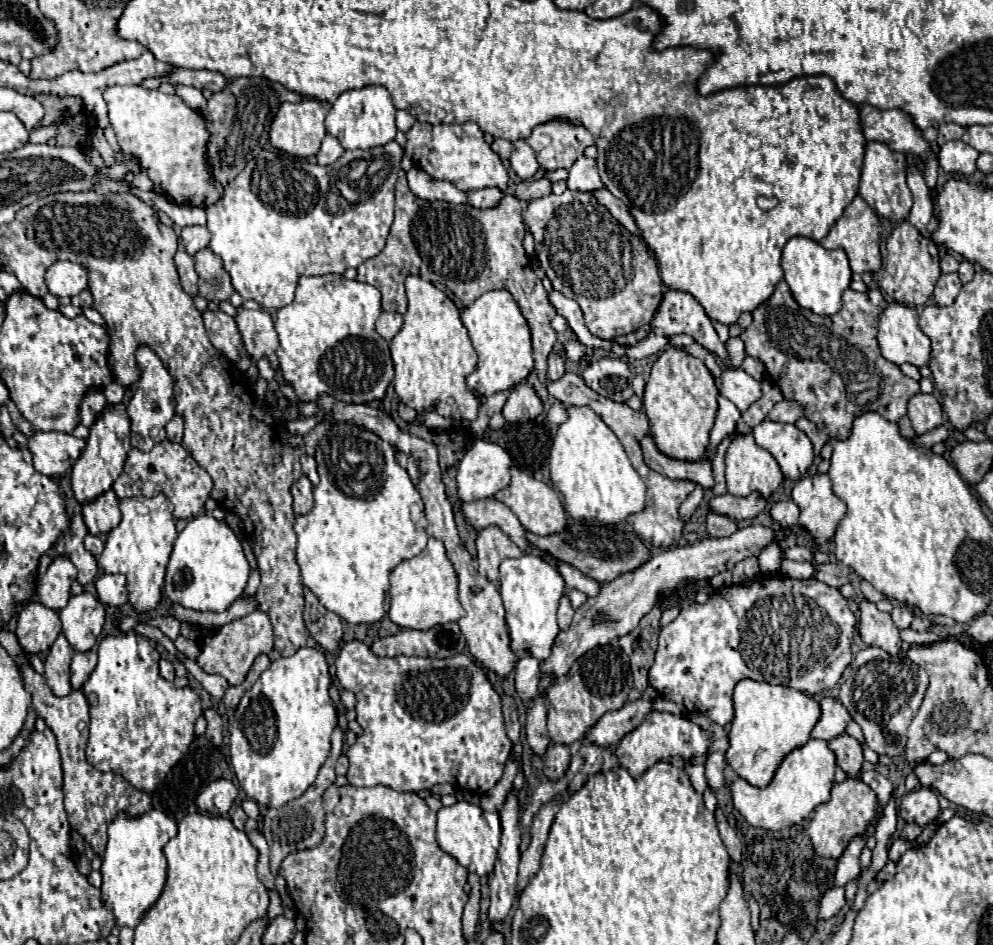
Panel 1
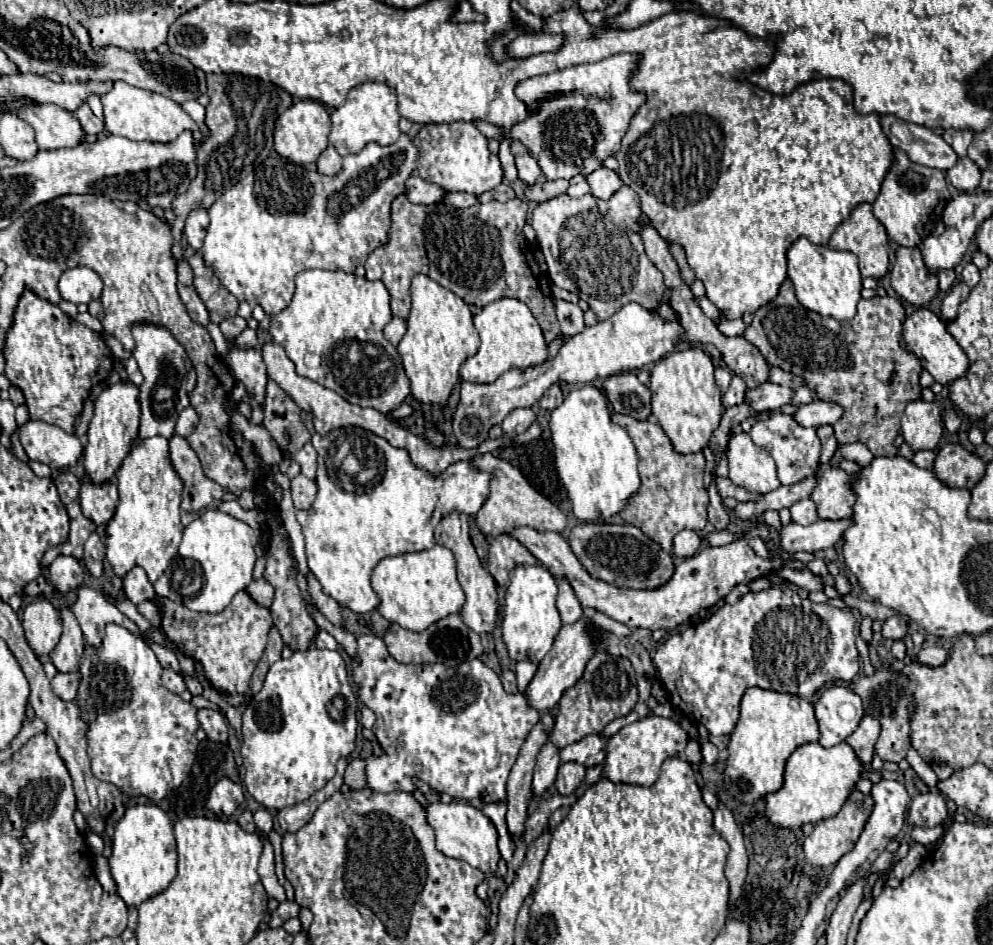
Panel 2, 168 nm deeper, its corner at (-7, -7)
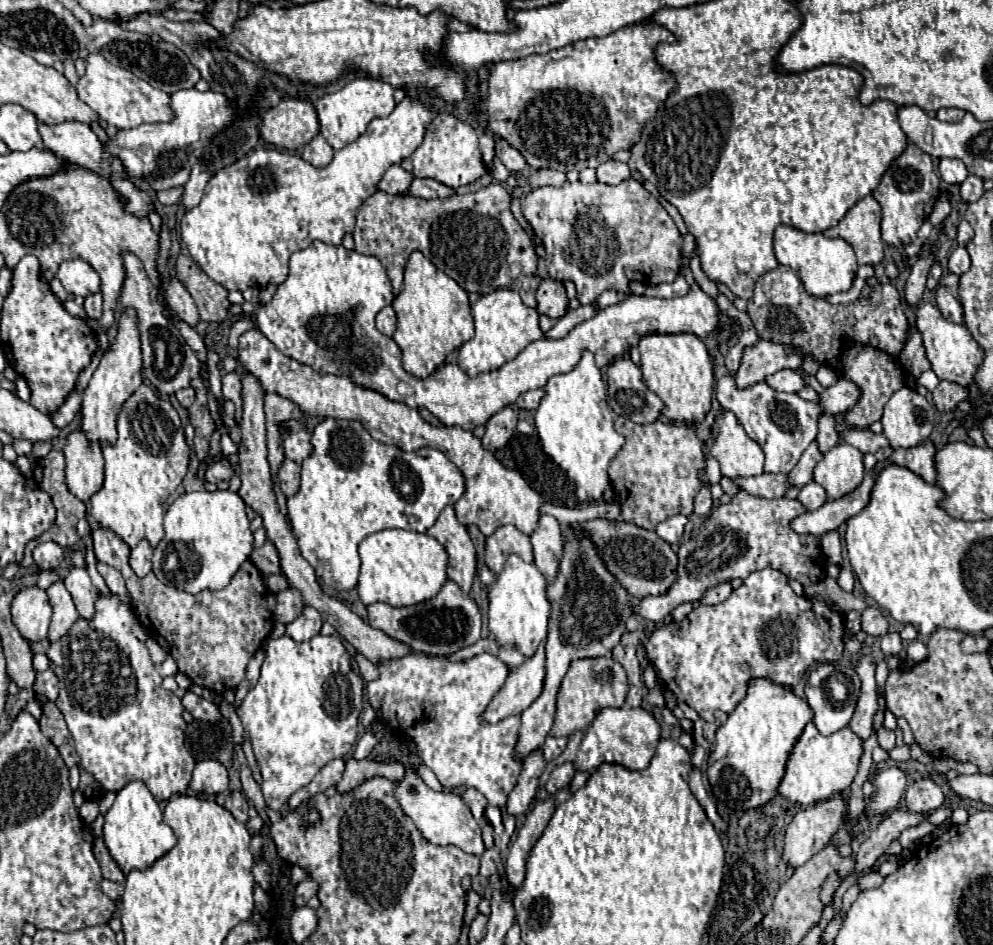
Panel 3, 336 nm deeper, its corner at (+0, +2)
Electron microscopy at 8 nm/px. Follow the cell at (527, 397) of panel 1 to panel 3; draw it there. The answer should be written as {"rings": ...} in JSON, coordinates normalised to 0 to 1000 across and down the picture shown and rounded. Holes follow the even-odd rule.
{"rings":[[[510,430],[508,434],[499,436],[489,447],[489,459],[485,463],[485,472],[493,478],[506,474],[514,466],[516,457],[520,453],[520,447],[522,447],[522,432],[520,430]]]}

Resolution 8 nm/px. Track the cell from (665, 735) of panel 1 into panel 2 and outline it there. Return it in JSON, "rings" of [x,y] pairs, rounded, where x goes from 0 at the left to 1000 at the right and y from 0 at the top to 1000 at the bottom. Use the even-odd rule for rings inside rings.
{"rings":[[[652,757],[650,761],[629,767],[623,776],[613,780],[611,799],[609,799],[609,805],[605,807],[605,820],[617,829],[635,829],[635,831],[656,833],[664,822],[666,807],[674,801],[684,799],[690,793],[692,782],[694,778],[686,771],[684,765],[670,759]]]}

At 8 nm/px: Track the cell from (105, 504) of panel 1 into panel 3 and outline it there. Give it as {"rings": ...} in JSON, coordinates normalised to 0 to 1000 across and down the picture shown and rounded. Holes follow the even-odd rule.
{"rings":[[[73,457],[64,472],[64,483],[70,523],[83,531],[91,531],[105,512],[105,483],[101,470],[89,468],[85,457]]]}

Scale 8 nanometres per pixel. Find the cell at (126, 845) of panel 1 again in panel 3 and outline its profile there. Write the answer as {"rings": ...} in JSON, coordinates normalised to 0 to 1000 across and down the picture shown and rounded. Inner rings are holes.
{"rings":[[[131,828],[127,830],[113,851],[113,855],[107,861],[105,870],[105,891],[111,899],[111,906],[121,916],[125,925],[131,925],[133,921],[147,921],[151,919],[159,908],[169,904],[177,895],[177,885],[173,876],[165,870],[163,857],[151,836],[143,828]]]}

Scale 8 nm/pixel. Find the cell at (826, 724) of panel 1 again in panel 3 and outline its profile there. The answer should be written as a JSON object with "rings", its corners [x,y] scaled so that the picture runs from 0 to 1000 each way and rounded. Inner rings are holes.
{"rings":[[[828,703],[824,709],[816,711],[812,720],[812,741],[820,753],[820,766],[830,779],[852,770],[862,747],[862,732],[858,732],[848,745],[836,737],[832,722],[842,711],[844,707],[840,703]]]}

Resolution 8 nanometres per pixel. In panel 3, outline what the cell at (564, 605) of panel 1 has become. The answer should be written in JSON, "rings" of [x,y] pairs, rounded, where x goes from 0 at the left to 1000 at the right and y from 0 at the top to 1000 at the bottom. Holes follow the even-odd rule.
{"rings":[[[546,544],[544,557],[534,565],[534,571],[538,578],[538,597],[548,607],[550,616],[558,616],[568,586],[562,550],[558,546]]]}

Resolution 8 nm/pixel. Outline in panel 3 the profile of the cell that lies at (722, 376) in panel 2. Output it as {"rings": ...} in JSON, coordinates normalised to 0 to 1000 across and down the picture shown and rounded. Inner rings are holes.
{"rings":[[[727,398],[720,408],[720,417],[725,430],[729,434],[737,434],[745,444],[751,459],[765,470],[771,480],[771,499],[779,502],[794,502],[802,489],[806,487],[808,478],[814,474],[816,468],[822,466],[822,449],[828,438],[826,430],[820,425],[808,423],[804,417],[790,417],[777,413],[771,404],[763,404],[753,413],[741,413],[737,398]]]}

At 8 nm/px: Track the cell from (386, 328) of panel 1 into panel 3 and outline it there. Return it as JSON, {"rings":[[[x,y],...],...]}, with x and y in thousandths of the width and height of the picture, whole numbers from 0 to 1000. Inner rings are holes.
{"rings":[[[389,324],[387,328],[381,330],[379,334],[379,347],[387,353],[387,356],[395,356],[399,349],[399,330],[395,324]]]}

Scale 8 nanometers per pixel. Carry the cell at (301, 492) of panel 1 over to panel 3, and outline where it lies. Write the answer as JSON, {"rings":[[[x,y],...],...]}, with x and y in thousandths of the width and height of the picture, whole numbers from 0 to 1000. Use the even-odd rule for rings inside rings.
{"rings":[[[286,487],[284,493],[282,493],[282,499],[280,499],[280,506],[282,506],[282,516],[284,521],[292,527],[300,521],[302,516],[302,493],[294,487]]]}

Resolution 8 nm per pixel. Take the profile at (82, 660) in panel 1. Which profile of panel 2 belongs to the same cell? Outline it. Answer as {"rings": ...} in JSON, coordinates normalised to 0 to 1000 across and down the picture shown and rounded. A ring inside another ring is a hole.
{"rings":[[[57,712],[51,719],[51,727],[55,731],[55,735],[63,742],[74,742],[78,735],[78,725],[80,725],[80,712]]]}

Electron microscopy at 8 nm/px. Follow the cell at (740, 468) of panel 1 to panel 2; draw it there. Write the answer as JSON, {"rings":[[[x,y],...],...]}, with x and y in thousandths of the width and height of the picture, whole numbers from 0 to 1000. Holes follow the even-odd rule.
{"rings":[[[740,458],[732,471],[734,507],[754,520],[772,522],[782,517],[782,494],[778,484],[762,473],[752,458]]]}

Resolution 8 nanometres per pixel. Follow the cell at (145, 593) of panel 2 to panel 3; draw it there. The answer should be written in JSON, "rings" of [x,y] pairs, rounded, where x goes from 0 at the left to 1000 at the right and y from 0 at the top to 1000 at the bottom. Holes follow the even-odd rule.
{"rings":[[[141,574],[133,584],[131,584],[131,601],[137,605],[139,612],[145,612],[151,605],[151,590],[153,590],[155,580],[149,574]]]}

